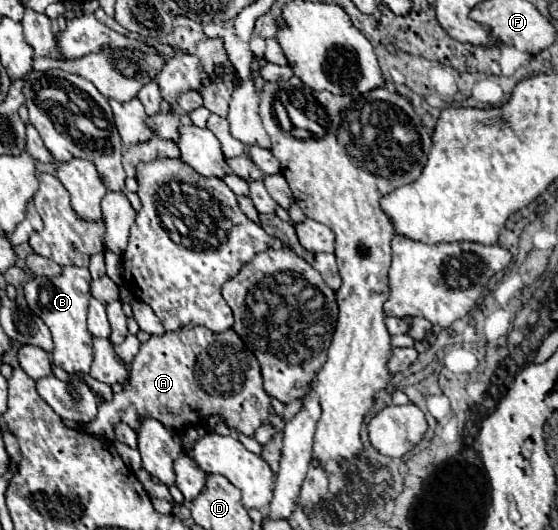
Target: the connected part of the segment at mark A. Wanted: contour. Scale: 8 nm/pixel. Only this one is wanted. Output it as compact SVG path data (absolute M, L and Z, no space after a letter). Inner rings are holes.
M194 327L150 337L142 343L138 355L130 363L126 387L110 401L102 401L96 419L84 427L90 435L110 441L116 419L128 423L132 429L140 429L140 419L152 417L166 425L166 429L180 433L190 421L190 411L194 411L200 421L216 415L230 431L252 437L272 413L270 401L270 395L262 387L260 365L254 353L232 329L210 333L206 327Z

